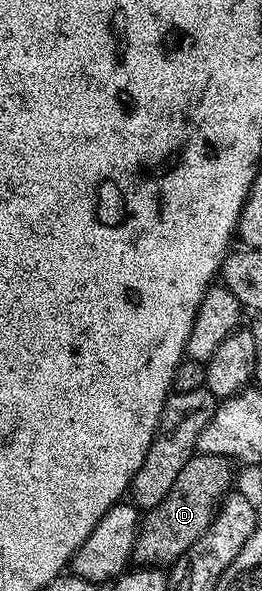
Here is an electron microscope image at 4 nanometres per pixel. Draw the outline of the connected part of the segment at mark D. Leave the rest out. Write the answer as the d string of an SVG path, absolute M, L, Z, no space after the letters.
M198 451L191 459L187 459L187 464L184 465L183 471L179 471L179 479L175 479L175 487L171 487L167 499L163 499L163 503L159 503L144 514L139 525L137 545L133 548L132 560L141 567L169 567L173 562L178 561L189 550L191 543L195 543L195 539L199 539L199 535L203 535L203 531L211 527L219 507L234 488L233 468L235 468L234 462L223 455Z

